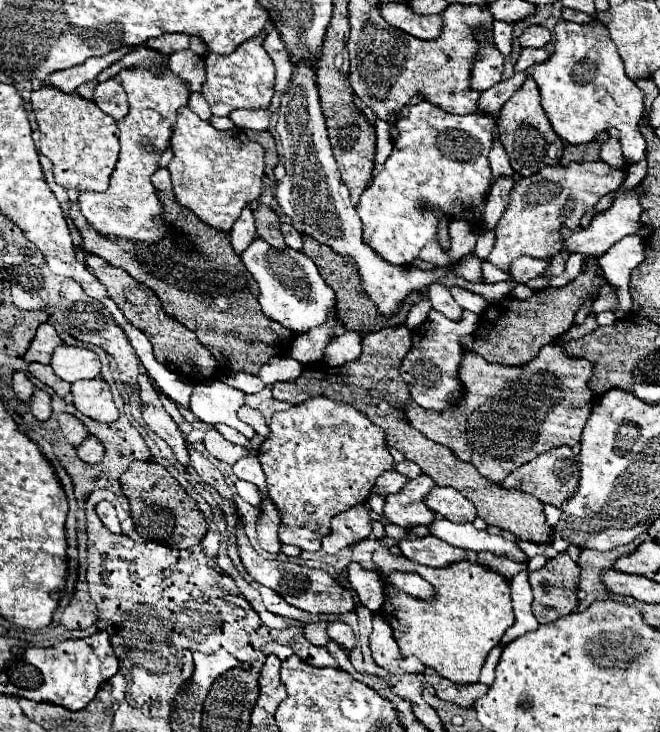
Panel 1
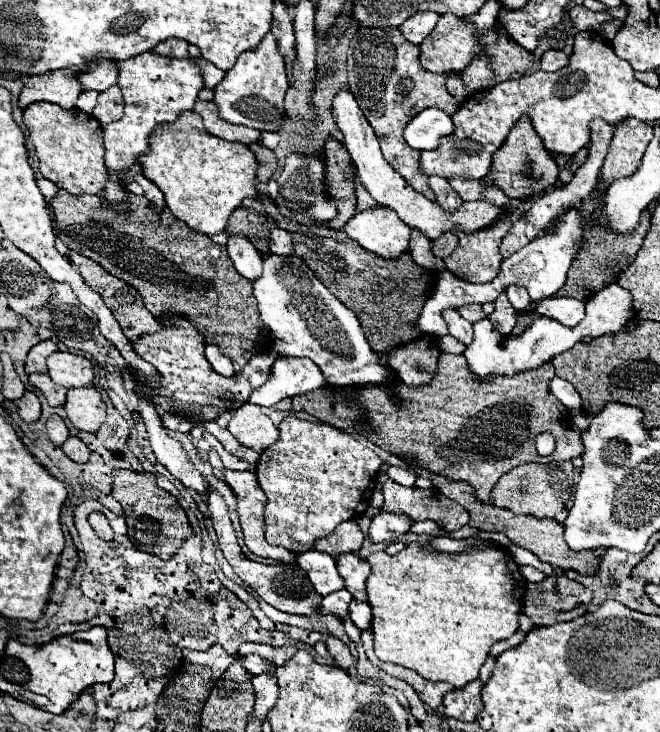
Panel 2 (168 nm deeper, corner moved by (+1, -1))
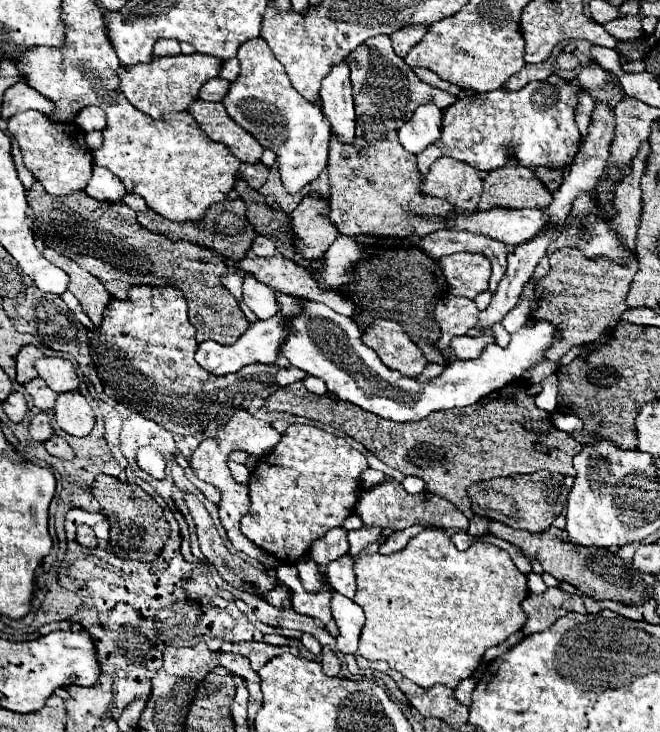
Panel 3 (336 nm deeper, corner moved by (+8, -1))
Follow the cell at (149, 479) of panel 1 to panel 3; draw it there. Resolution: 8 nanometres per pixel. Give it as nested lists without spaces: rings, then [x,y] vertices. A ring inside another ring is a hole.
[[[96,475],[92,493],[102,505],[104,515],[110,519],[110,545],[114,553],[128,559],[154,561],[170,535],[170,525],[164,517],[164,509],[154,501],[154,497],[142,491],[138,485],[124,483],[112,475]]]

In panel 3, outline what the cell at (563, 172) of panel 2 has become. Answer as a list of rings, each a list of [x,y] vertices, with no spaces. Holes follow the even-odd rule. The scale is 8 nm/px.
[[[536,167],[534,169],[534,173],[536,173],[536,177],[550,189],[550,191],[556,191],[558,187],[560,187],[560,183],[562,183],[562,177],[564,177],[564,173],[566,173],[566,169],[568,167],[562,167],[562,169],[548,169],[548,167]]]

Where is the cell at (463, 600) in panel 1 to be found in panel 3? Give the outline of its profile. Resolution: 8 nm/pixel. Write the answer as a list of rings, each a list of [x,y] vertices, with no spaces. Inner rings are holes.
[[[424,529],[398,553],[360,555],[354,571],[358,583],[354,601],[366,613],[358,653],[370,661],[386,661],[424,689],[436,683],[454,689],[458,681],[468,679],[476,671],[488,647],[500,645],[526,623],[526,615],[520,609],[520,603],[528,595],[526,575],[516,569],[506,551],[492,543],[474,541],[466,551],[458,551],[442,529]]]

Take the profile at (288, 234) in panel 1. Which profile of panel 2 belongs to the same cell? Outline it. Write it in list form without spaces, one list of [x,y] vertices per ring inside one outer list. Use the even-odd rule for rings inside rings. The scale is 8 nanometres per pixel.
[[[271,227],[271,235],[269,235],[269,253],[273,255],[293,255],[293,247],[291,247],[291,235],[279,227]]]

